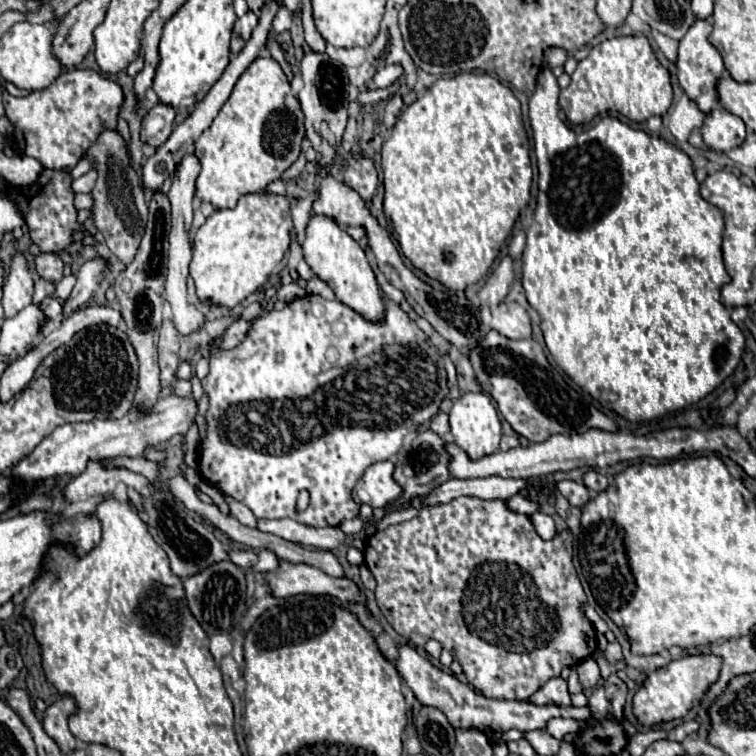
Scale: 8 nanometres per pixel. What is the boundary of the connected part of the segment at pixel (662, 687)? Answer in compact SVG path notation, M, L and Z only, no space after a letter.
M690 655L670 661L666 667L650 673L644 685L634 695L634 715L644 725L658 725L662 721L672 721L686 717L694 701L700 701L704 693L716 683L720 675L722 659L716 655Z

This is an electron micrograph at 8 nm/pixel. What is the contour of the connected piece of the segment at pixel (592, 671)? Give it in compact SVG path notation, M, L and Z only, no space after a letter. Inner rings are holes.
M590 657L590 659L584 659L578 667L576 667L578 675L580 675L580 683L584 689L594 689L598 683L600 683L600 669L596 665L596 661Z

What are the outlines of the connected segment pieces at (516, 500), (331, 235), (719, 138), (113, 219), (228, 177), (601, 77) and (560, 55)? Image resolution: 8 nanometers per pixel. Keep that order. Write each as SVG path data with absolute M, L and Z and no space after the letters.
M522 495L510 497L510 499L508 499L508 507L510 507L512 511L516 511L516 513L522 513L522 515L534 515L534 513L540 509L538 501L534 501L534 499L530 501L530 499L522 497Z
M316 213L310 215L308 225L304 229L304 239L300 245L304 251L304 259L314 271L314 275L332 287L338 301L352 307L354 311L358 311L370 321L382 319L384 303L382 303L382 291L376 283L374 271L368 265L368 259L362 247L334 219L326 215L316 215Z
M712 109L704 117L700 133L708 149L726 153L744 141L746 127L742 119L738 119L736 115L730 115L728 111L722 111L722 109Z
M104 131L98 137L98 143L94 143L94 147L90 147L90 151L86 155L94 157L94 167L98 171L98 181L92 191L92 197L96 201L96 205L92 209L94 225L104 235L110 251L124 265L128 265L128 263L132 263L132 259L140 247L140 239L144 235L146 221L148 221L148 203L146 203L144 191L142 191L140 179L128 163L128 151L126 151L124 141L118 135L118 131Z
M254 59L236 81L230 99L222 105L220 113L214 117L214 123L196 141L196 153L202 163L196 179L196 195L202 201L210 201L218 209L226 209L234 207L242 195L262 193L268 183L280 179L282 173L298 159L304 139L304 113L282 67L274 59Z
M642 35L614 37L614 39L606 39L600 45L592 47L588 57L582 59L578 63L576 71L572 73L572 83L560 91L560 107L564 109L568 121L574 125L588 123L588 121L592 121L592 117L606 113L606 111L616 111L616 113L628 117L630 121L642 123L652 115L664 115L668 111L670 103L672 103L670 73L666 67L660 65L660 61L656 59L656 55L650 47L650 41Z
M548 49L546 55L544 55L544 59L550 65L550 69L554 69L558 65L564 65L564 61L568 59L568 53L564 49Z

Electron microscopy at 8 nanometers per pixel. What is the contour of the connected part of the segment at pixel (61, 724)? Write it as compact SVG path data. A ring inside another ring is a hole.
M62 695L44 711L44 731L58 743L64 755L74 751L76 745L76 739L68 729L68 719L74 713L76 713L76 701L70 695Z

